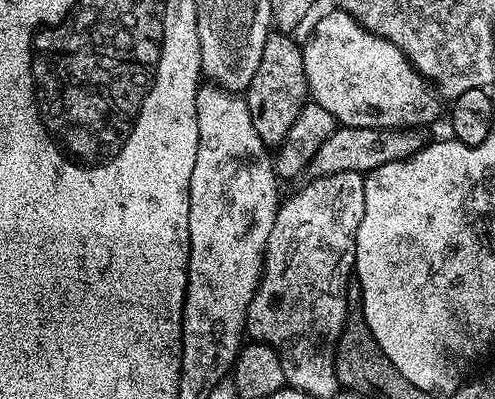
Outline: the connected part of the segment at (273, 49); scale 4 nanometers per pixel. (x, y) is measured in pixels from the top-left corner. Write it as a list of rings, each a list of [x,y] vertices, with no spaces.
[[[268,33],[265,48],[261,52],[261,64],[245,91],[253,128],[257,128],[257,136],[261,136],[268,148],[278,147],[289,132],[293,120],[297,120],[297,116],[309,101],[307,77],[303,67],[303,48],[293,39],[291,34]]]

